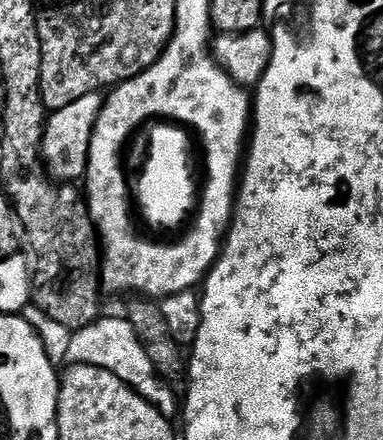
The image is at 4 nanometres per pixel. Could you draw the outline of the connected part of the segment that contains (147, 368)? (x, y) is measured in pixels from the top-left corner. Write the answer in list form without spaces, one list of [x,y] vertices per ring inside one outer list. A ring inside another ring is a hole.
[[[101,316],[94,324],[75,331],[70,340],[70,349],[66,351],[68,362],[74,366],[97,366],[98,368],[118,376],[128,386],[131,386],[137,394],[140,394],[154,408],[158,408],[166,416],[177,413],[178,398],[172,395],[173,387],[165,382],[157,374],[154,364],[146,354],[145,348],[139,342],[134,328],[128,322],[127,317],[107,318]]]

